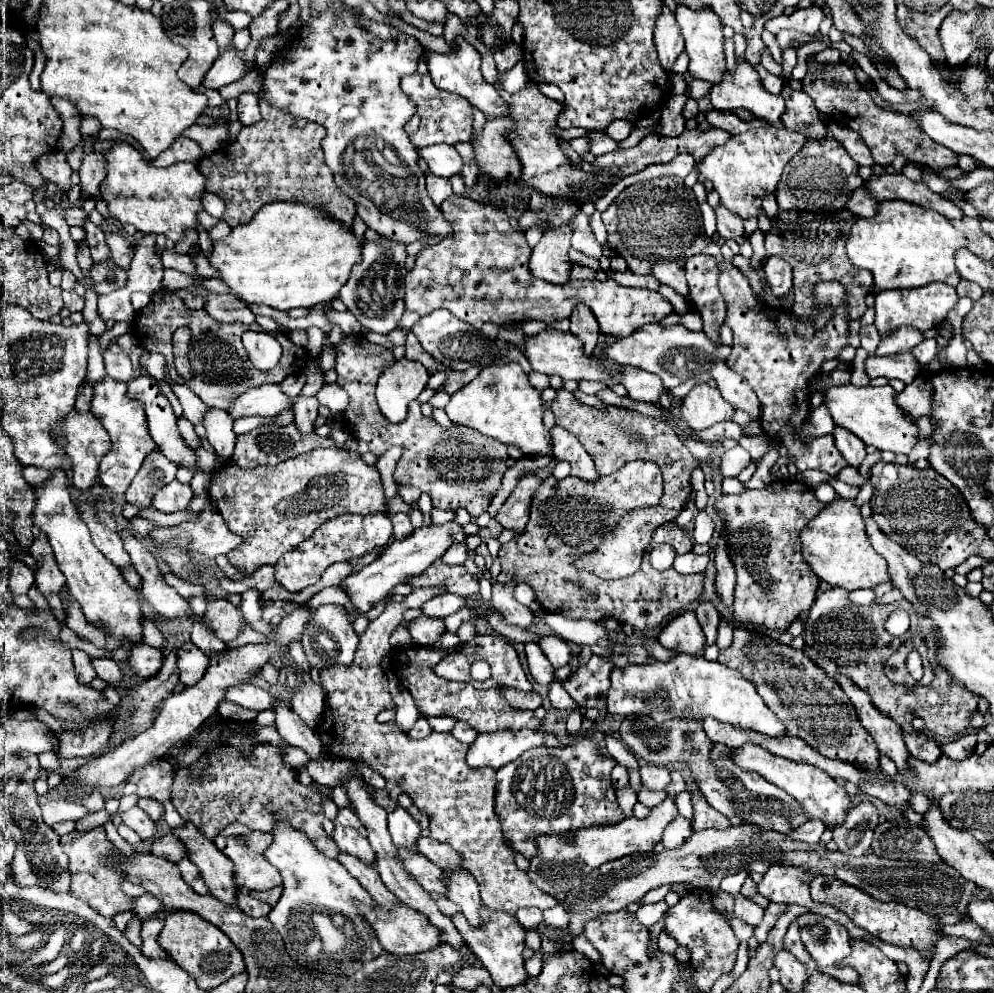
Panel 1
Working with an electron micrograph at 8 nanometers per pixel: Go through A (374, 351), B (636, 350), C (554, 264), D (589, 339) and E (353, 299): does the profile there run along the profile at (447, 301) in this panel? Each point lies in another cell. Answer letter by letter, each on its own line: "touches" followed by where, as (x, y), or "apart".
A: apart
B: touches (635, 331)
C: touches (543, 279)
D: touches (591, 311)
E: touches (404, 291)

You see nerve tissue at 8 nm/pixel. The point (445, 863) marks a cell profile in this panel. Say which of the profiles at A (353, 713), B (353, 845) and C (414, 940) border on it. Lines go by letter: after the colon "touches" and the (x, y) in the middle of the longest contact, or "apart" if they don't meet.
A: touches (455, 851)
B: apart
C: apart

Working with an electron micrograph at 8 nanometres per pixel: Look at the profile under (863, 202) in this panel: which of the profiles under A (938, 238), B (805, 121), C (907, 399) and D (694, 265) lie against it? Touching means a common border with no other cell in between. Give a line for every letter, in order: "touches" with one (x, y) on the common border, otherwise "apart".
A: touches (871, 216)
B: apart
C: apart
D: apart

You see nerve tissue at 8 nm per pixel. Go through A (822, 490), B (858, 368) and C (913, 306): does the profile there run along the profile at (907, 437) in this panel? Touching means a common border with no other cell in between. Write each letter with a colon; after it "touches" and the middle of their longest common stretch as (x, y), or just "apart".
A: apart
B: touches (859, 385)
C: apart

